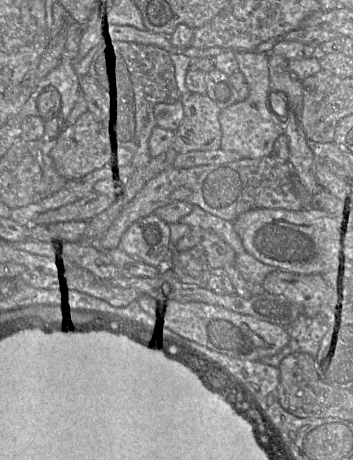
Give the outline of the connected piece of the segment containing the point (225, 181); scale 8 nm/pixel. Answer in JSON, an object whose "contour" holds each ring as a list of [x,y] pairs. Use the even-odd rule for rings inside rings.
{"contour":[[[272,155],[254,159],[241,158],[220,165],[201,165],[191,168],[170,166],[146,183],[95,244],[104,252],[118,248],[122,235],[132,223],[174,201],[191,203],[231,222],[242,213],[256,208],[285,210],[303,208],[302,201],[294,188],[294,173],[289,162],[280,161]]]}

